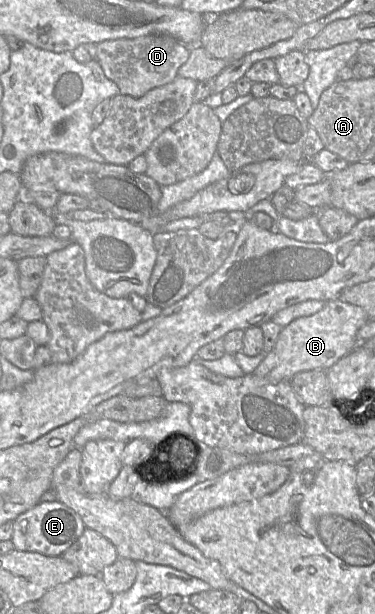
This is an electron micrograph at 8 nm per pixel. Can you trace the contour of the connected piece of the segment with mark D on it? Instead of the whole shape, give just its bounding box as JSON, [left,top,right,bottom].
[96,35,190,98]

